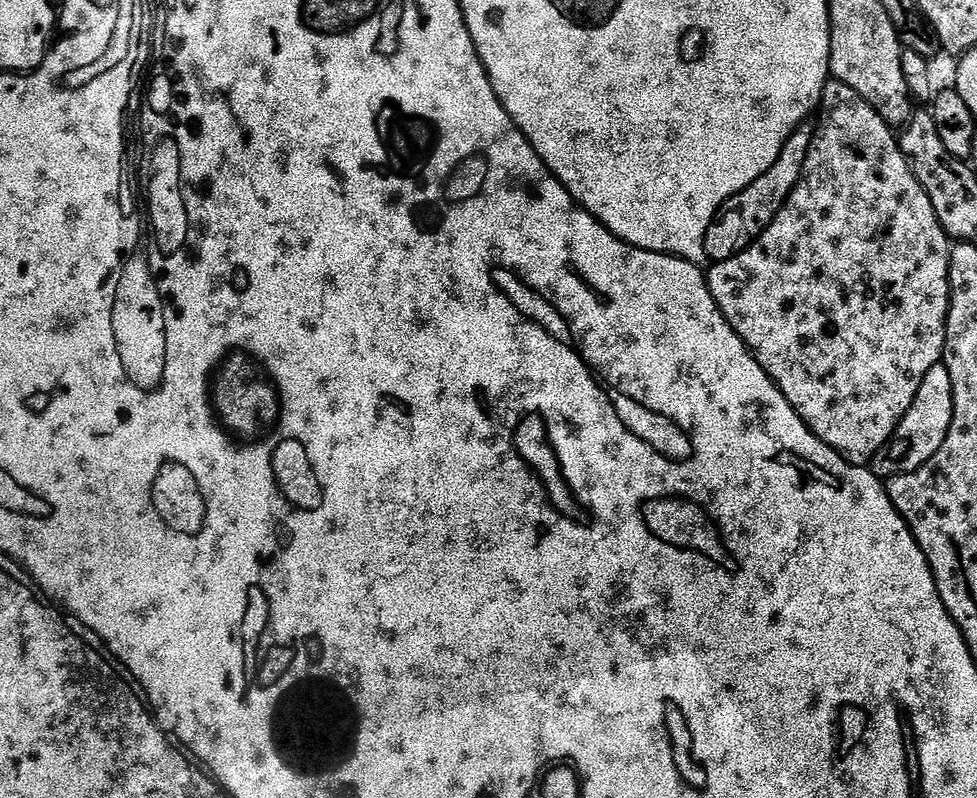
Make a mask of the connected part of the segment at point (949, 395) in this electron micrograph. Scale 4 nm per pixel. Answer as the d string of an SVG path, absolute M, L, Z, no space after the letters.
M941 362L926 370L926 378L922 378L922 386L918 386L914 402L910 402L910 410L906 410L890 439L873 454L870 461L872 475L881 482L887 482L895 476L916 472L926 462L930 462L938 446L946 442L946 434L953 418L954 390L950 382L950 370L946 370Z

